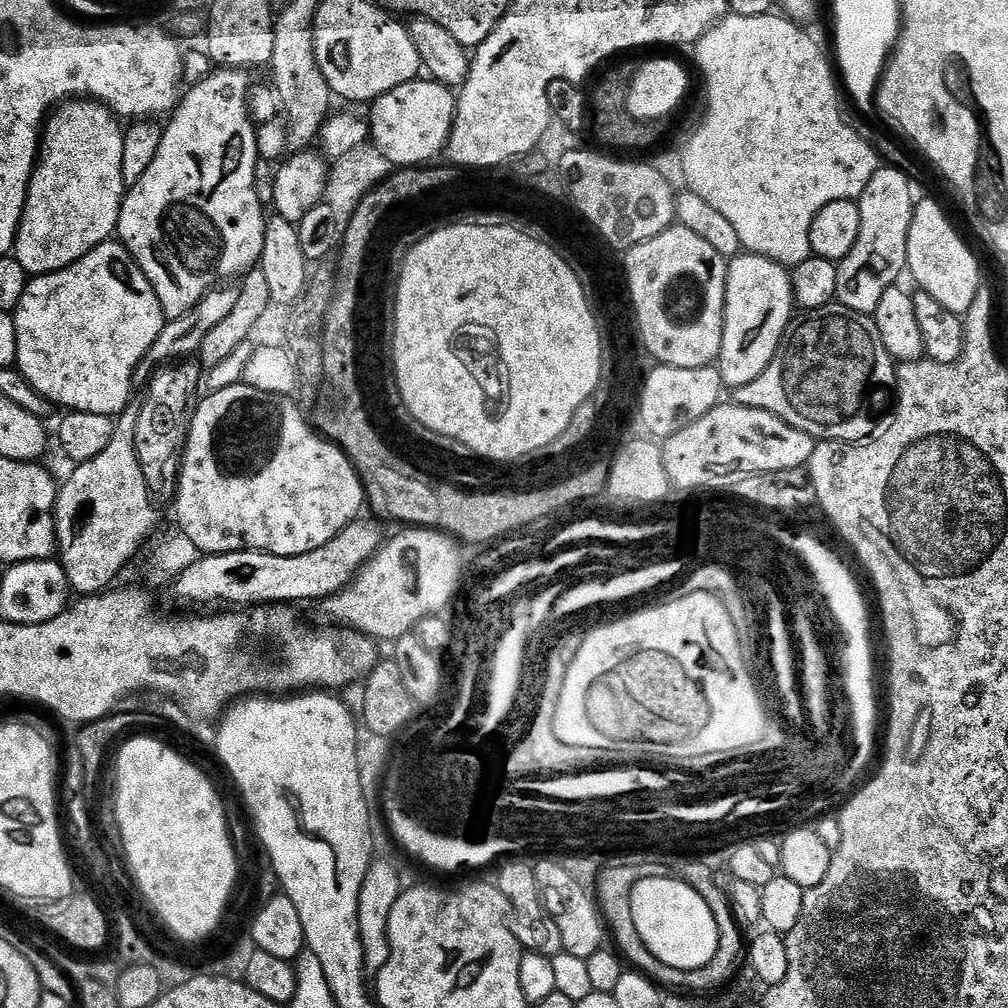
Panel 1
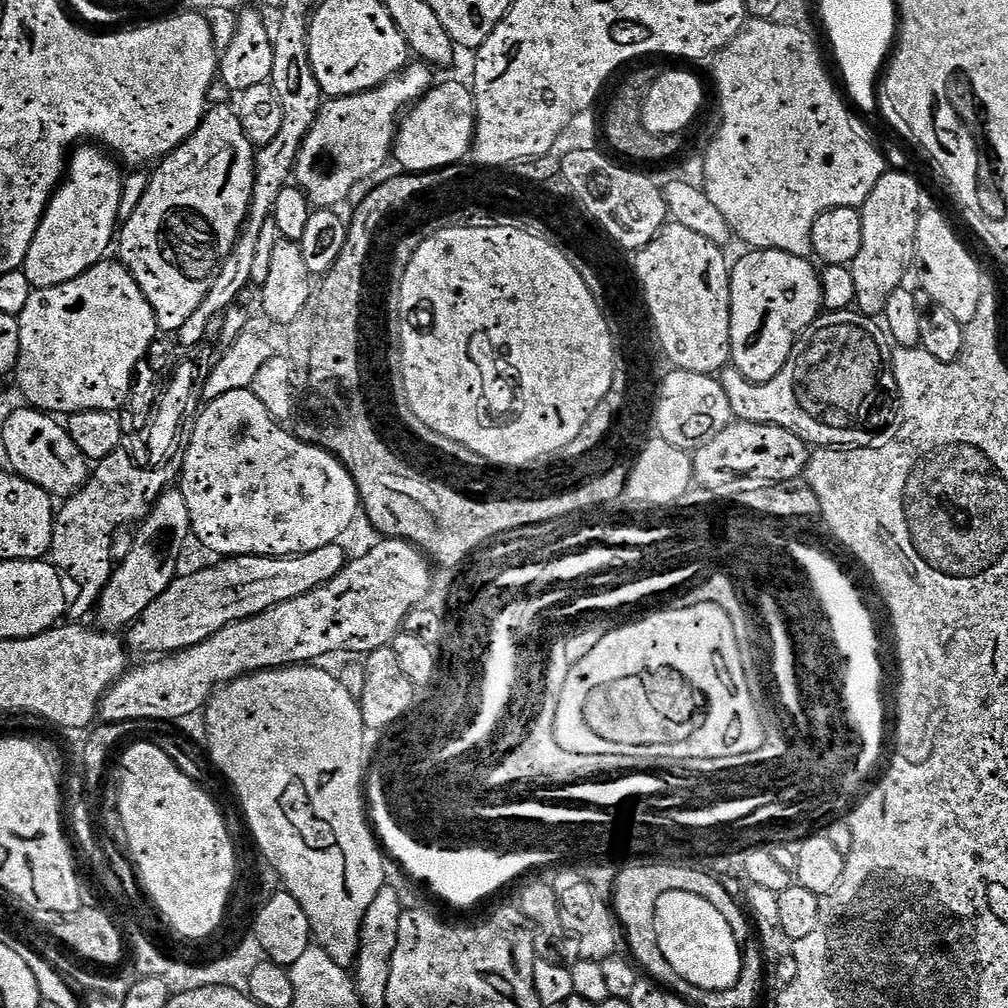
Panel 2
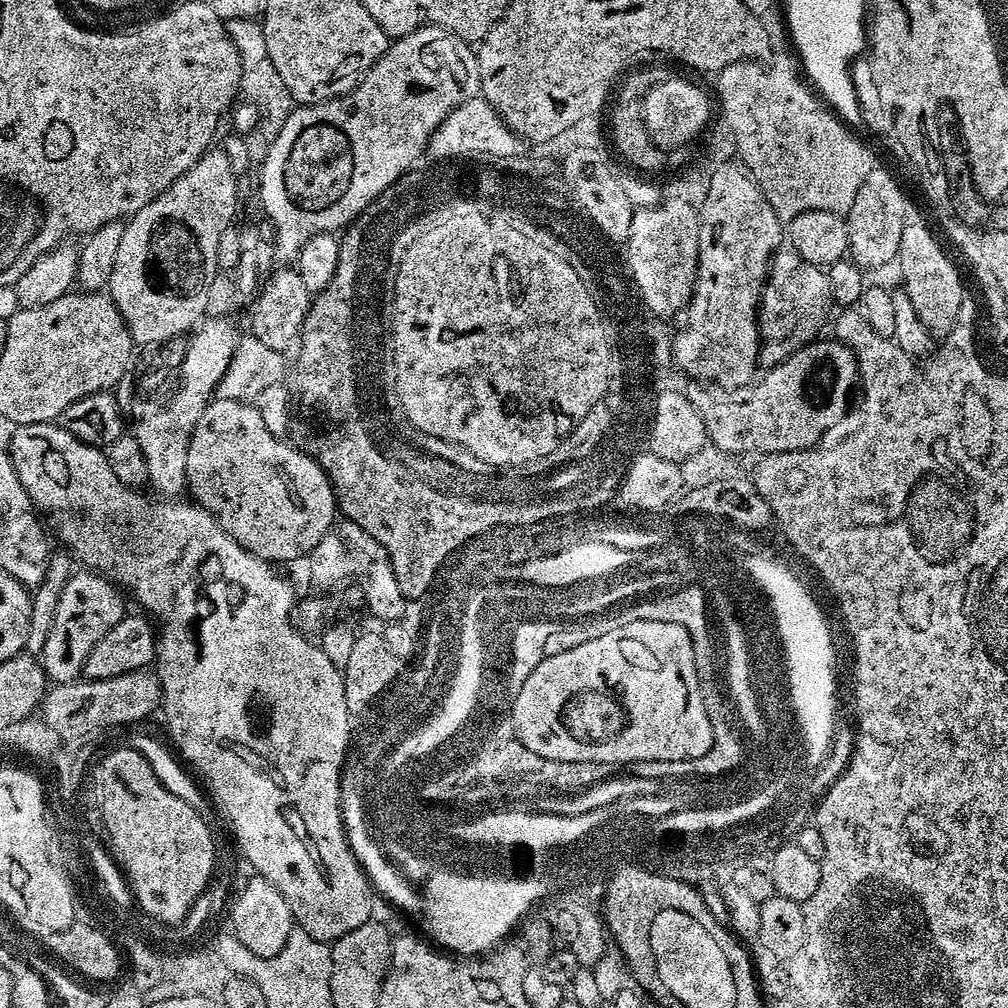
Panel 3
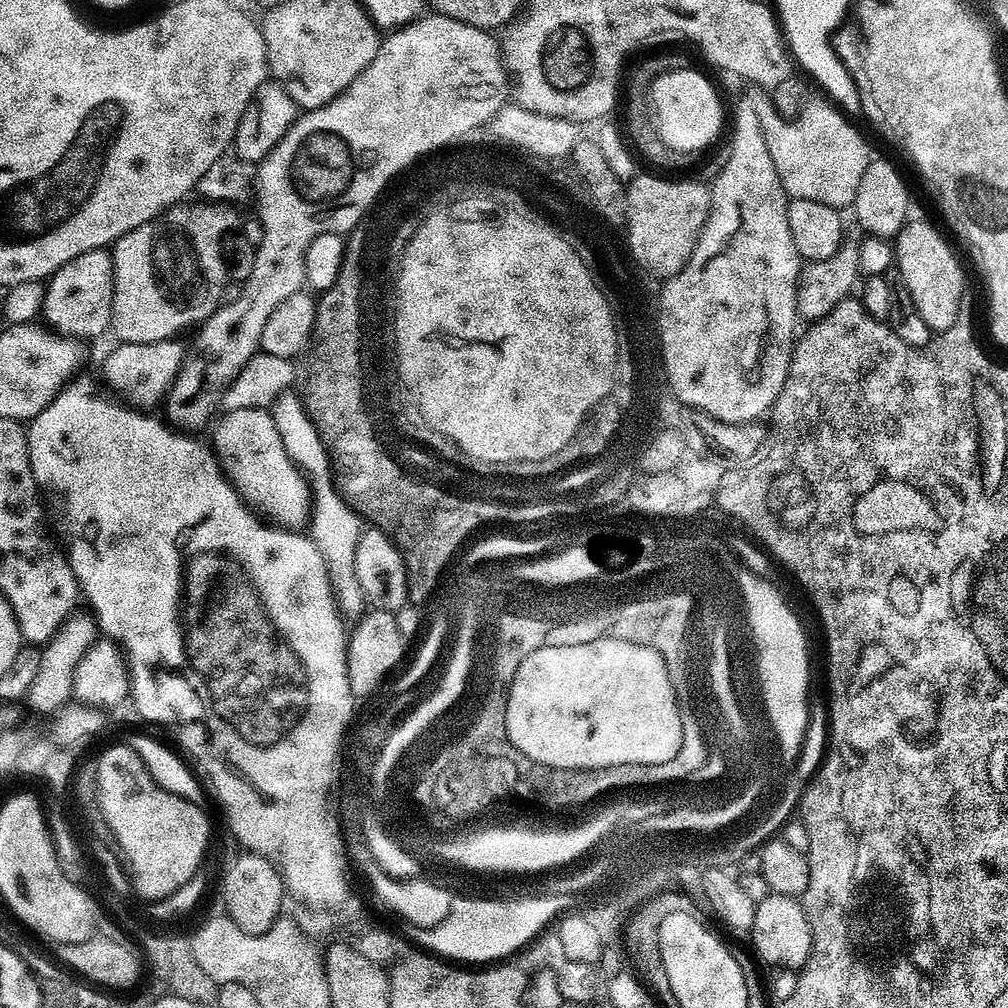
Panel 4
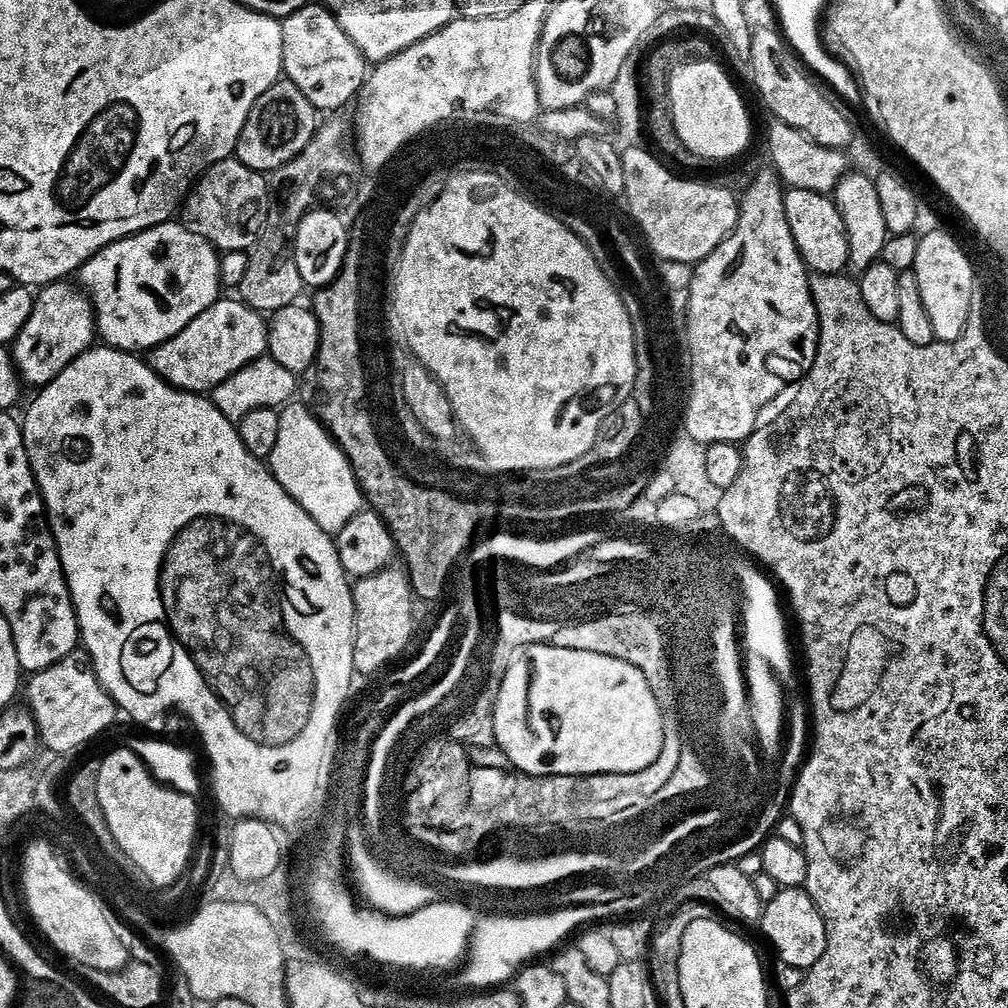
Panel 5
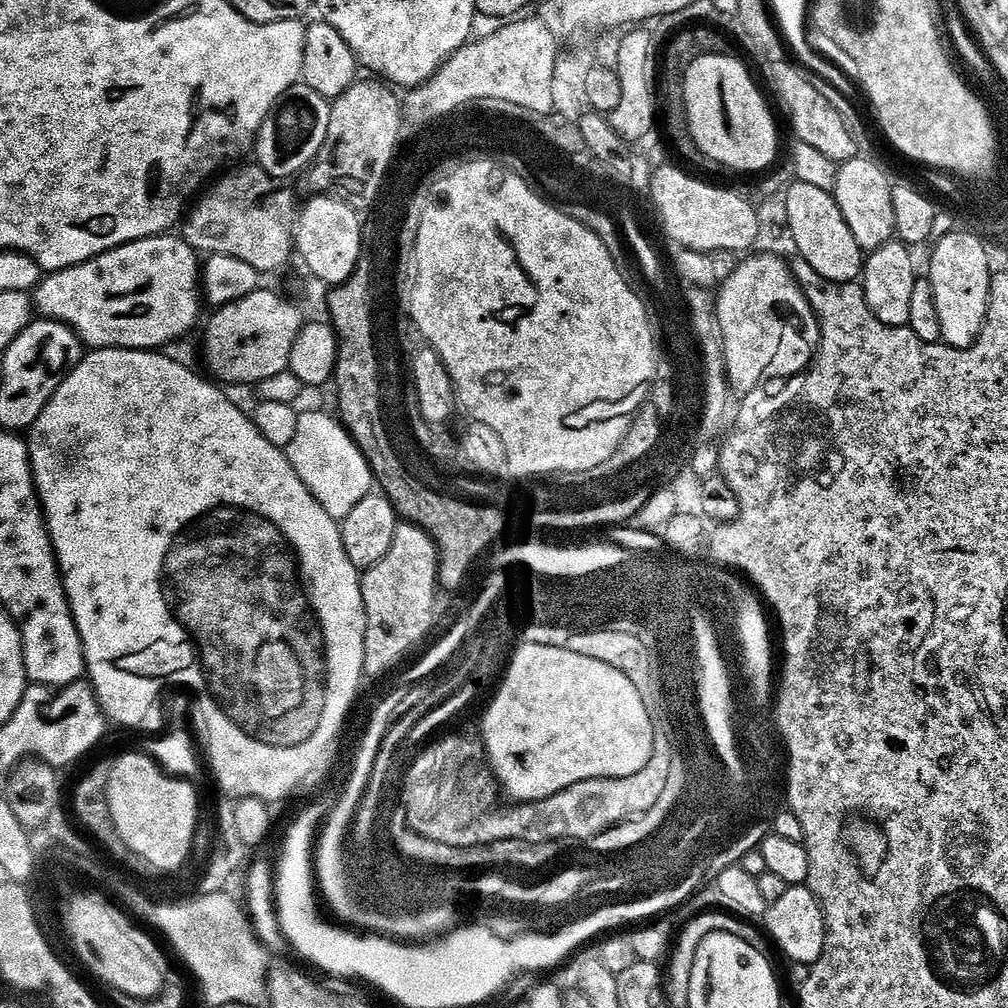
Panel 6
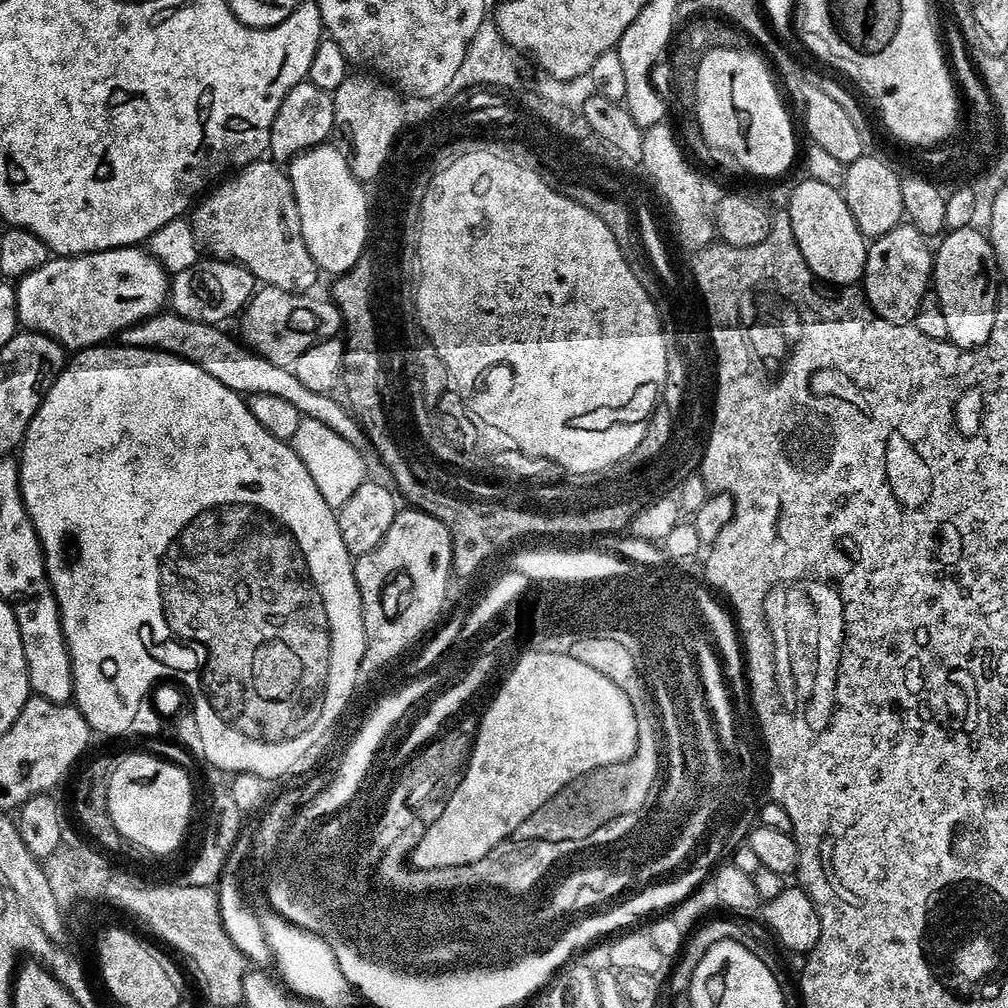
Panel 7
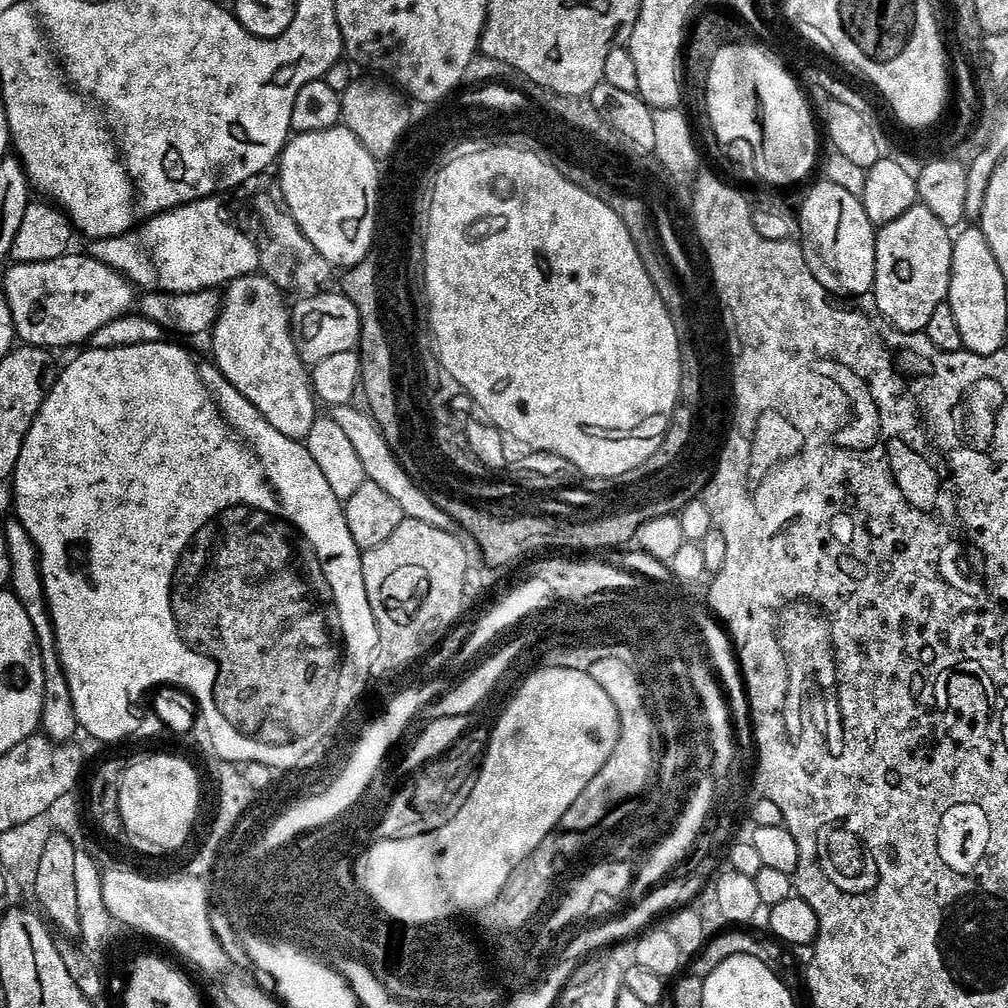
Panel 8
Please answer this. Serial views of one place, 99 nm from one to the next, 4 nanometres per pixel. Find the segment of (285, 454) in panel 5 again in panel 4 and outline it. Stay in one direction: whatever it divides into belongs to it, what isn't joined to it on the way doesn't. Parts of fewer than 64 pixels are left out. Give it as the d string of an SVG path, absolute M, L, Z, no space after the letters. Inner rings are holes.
M289 390L280 396L270 411L274 422L278 426L278 434L282 434L282 446L286 446L286 454L304 474L312 489L312 518L310 521L310 539L321 554L322 562L328 571L329 581L332 583L332 592L336 595L336 606L345 621L356 622L365 615L366 601L362 594L362 586L358 586L358 574L356 573L356 559L358 558L358 542L364 537L366 531L365 521L361 520L358 513L344 499L340 497L340 491L336 489L332 474L332 463L328 461L328 452L321 444L321 438L312 420L308 417L308 411L304 408L303 399L295 396L295 391Z

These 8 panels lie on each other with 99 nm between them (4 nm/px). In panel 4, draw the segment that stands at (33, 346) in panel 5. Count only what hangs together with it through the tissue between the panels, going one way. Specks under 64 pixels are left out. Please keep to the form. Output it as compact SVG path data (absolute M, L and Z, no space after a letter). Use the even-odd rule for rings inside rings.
M108 250L87 252L74 258L74 262L66 262L66 266L62 266L62 270L47 281L42 320L51 331L81 342L89 342L110 332L116 293L116 271L112 257L113 253Z

